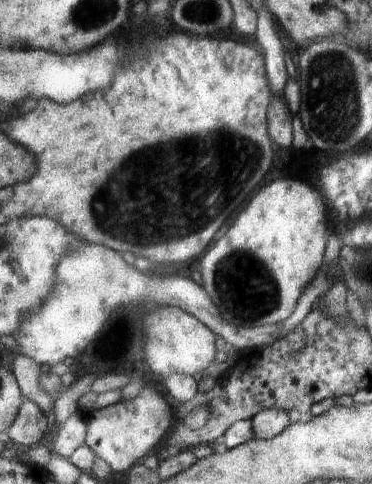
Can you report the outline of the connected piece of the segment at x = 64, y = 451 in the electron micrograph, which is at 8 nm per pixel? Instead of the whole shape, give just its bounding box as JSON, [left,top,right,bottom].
[53,410,89,459]

